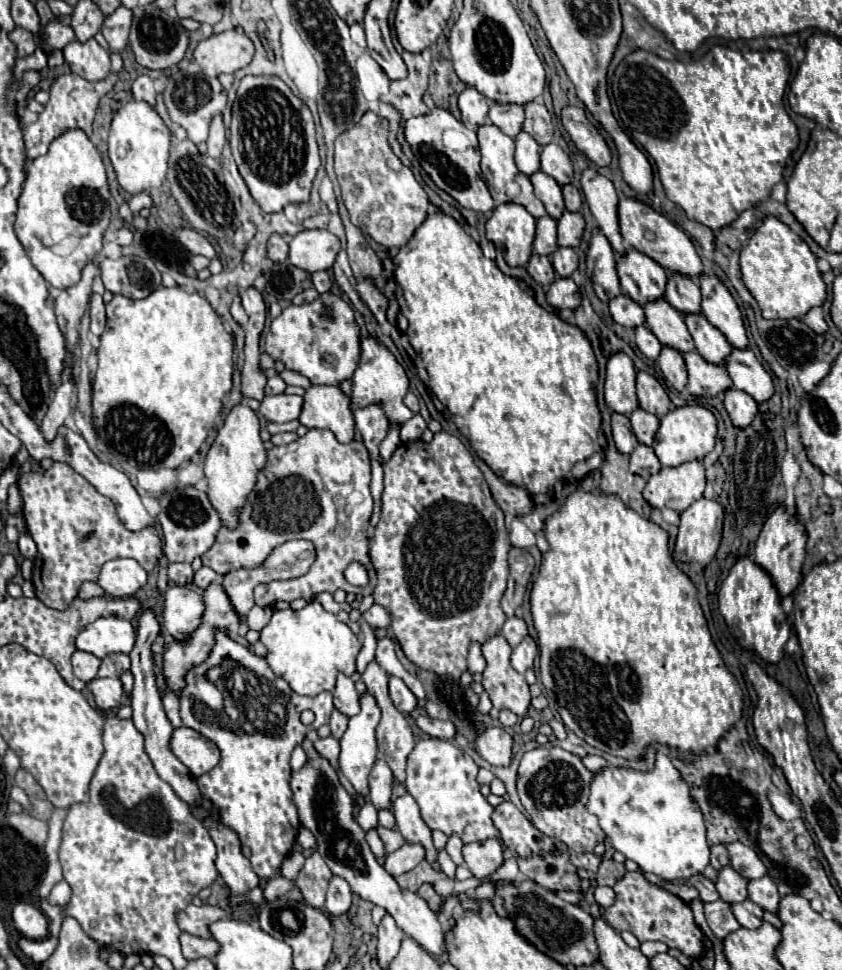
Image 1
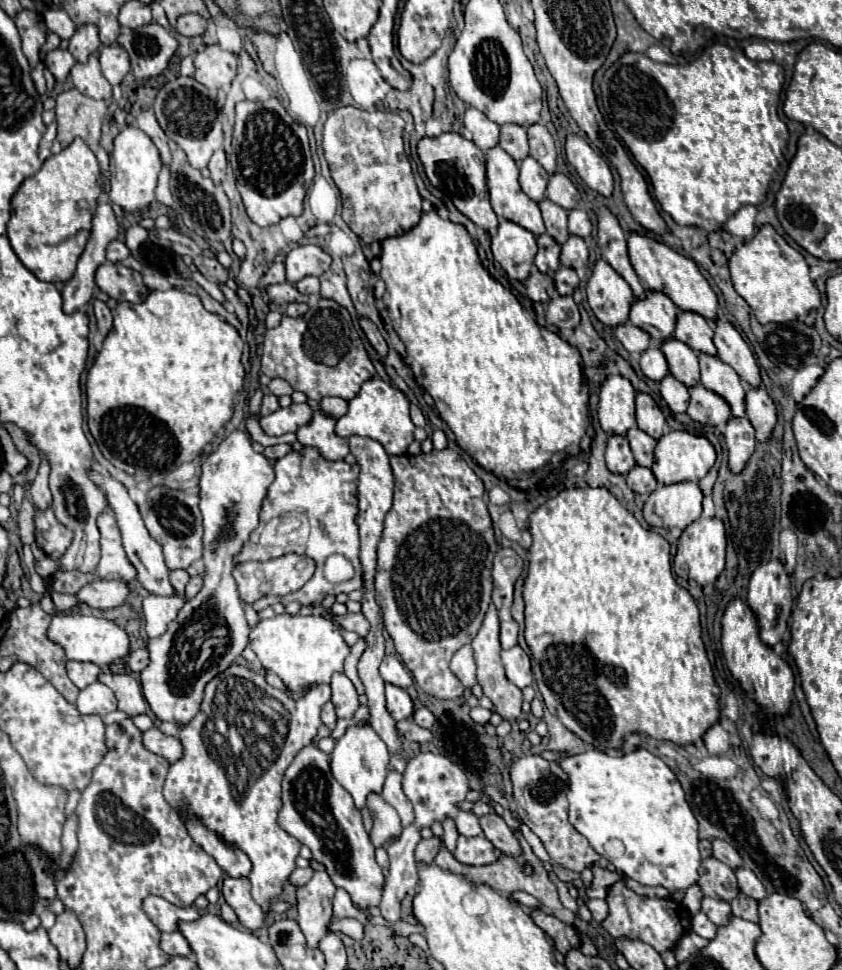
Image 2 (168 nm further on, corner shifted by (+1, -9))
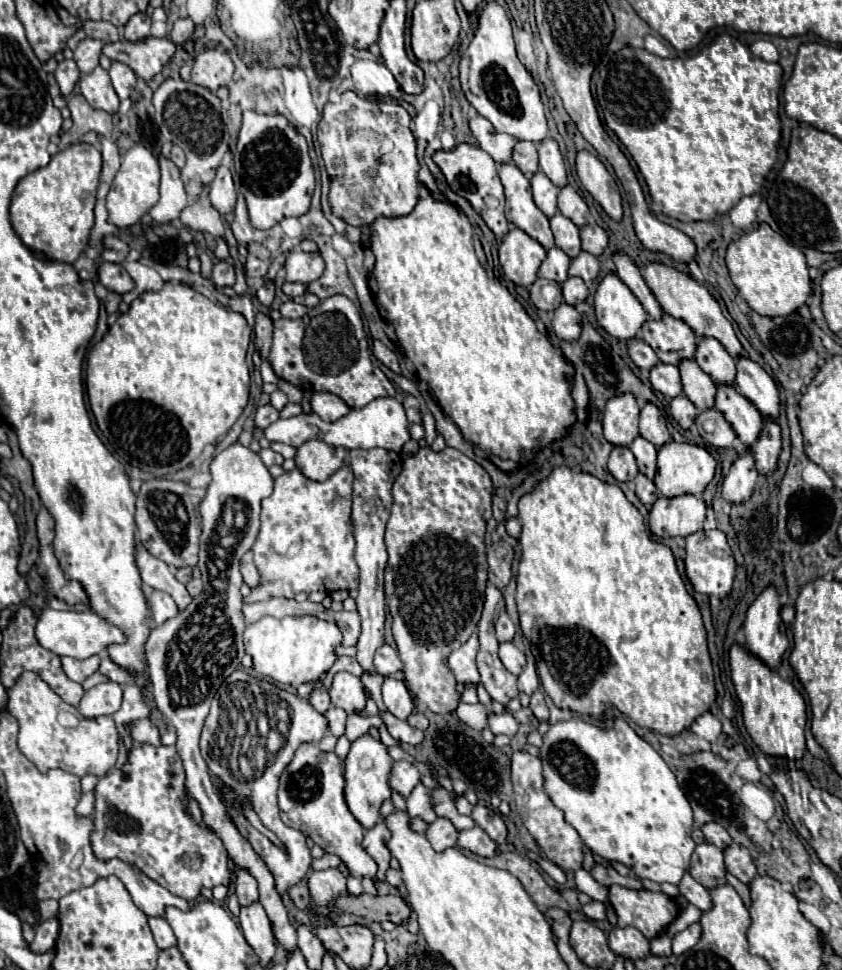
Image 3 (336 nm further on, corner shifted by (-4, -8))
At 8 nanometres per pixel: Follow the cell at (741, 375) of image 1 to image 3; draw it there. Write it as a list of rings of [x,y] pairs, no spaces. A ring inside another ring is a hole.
[[[765,418],[763,430],[753,444],[753,452],[759,474],[771,474],[777,468],[777,458],[781,452],[781,428],[775,420]]]

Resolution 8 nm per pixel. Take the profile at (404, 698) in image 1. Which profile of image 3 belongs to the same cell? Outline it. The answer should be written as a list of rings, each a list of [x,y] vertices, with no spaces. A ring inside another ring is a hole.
[[[385,678],[383,682],[383,702],[387,710],[399,720],[407,720],[413,712],[413,696],[403,680]]]

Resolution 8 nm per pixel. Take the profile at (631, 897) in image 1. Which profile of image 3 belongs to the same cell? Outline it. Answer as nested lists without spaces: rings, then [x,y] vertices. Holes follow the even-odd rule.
[[[619,884],[609,888],[609,902],[617,912],[619,928],[633,926],[649,940],[665,934],[667,926],[679,916],[679,904],[661,892],[629,890]]]

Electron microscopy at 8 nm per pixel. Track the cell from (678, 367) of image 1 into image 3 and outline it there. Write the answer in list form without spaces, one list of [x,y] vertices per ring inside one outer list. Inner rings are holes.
[[[679,394],[675,398],[671,398],[671,406],[669,406],[669,412],[671,416],[677,420],[677,424],[681,428],[691,428],[695,416],[699,414],[699,410],[695,408],[695,404],[691,404],[691,400],[687,400],[687,396]]]

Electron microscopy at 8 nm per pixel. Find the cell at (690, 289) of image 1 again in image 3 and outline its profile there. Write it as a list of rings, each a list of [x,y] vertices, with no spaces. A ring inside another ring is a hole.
[[[697,338],[697,350],[695,350],[695,362],[713,378],[713,380],[727,380],[727,384],[733,384],[735,380],[735,360],[733,356],[723,348],[723,344],[715,338]]]

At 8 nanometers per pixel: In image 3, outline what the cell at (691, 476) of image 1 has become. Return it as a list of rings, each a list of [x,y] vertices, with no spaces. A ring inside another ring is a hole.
[[[697,494],[657,498],[649,512],[649,528],[655,536],[689,536],[703,530],[705,502]]]

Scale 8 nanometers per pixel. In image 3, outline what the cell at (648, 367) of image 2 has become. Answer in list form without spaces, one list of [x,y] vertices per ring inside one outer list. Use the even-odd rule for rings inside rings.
[[[657,362],[651,370],[649,370],[649,382],[655,390],[663,392],[667,398],[679,396],[681,390],[681,376],[679,376],[679,368],[673,364],[663,364]]]

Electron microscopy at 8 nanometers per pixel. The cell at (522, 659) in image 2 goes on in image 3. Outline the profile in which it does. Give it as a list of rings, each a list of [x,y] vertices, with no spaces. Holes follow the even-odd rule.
[[[511,642],[511,644],[501,644],[499,646],[499,658],[503,662],[503,666],[511,672],[511,674],[521,674],[527,660],[525,654]]]

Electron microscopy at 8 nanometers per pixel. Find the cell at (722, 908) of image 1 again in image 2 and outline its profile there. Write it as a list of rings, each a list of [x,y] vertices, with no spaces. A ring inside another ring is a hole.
[[[700,911],[692,917],[692,931],[704,939],[712,939],[716,935],[716,925]]]

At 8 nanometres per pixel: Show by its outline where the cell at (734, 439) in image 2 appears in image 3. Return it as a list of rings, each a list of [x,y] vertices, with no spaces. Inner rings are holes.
[[[743,448],[733,462],[729,474],[723,480],[723,498],[729,502],[743,502],[751,496],[755,484],[759,480],[759,472],[755,468],[755,456],[751,448]]]

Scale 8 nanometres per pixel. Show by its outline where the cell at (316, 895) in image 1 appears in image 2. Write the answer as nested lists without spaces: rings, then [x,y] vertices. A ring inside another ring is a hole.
[[[316,871],[314,877],[298,889],[298,925],[310,949],[316,949],[326,935],[332,917],[332,899],[336,885],[326,871]]]

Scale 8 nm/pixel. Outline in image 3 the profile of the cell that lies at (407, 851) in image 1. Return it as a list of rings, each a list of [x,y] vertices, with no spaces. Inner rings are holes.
[[[437,818],[437,822],[427,828],[425,836],[435,852],[443,852],[457,844],[457,830],[447,818]]]

